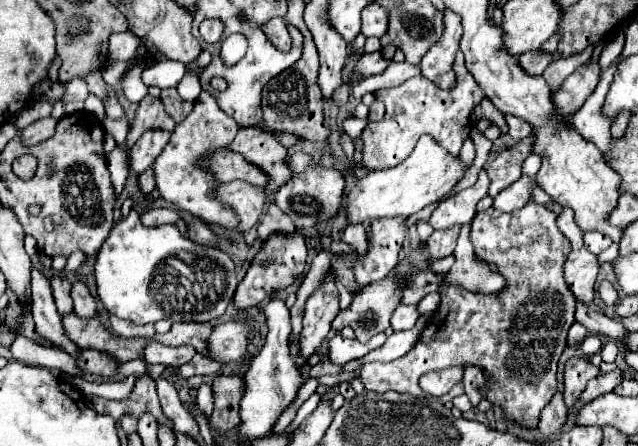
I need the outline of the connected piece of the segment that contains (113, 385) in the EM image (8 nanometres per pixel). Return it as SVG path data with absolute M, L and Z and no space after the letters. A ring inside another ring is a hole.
M128 376L126 380L106 380L106 382L86 382L86 380L80 380L76 378L74 384L76 388L82 392L82 394L98 394L98 396L104 396L104 398L112 398L112 400L118 400L118 398L128 398L128 394L132 392L132 386L134 386L134 376Z

